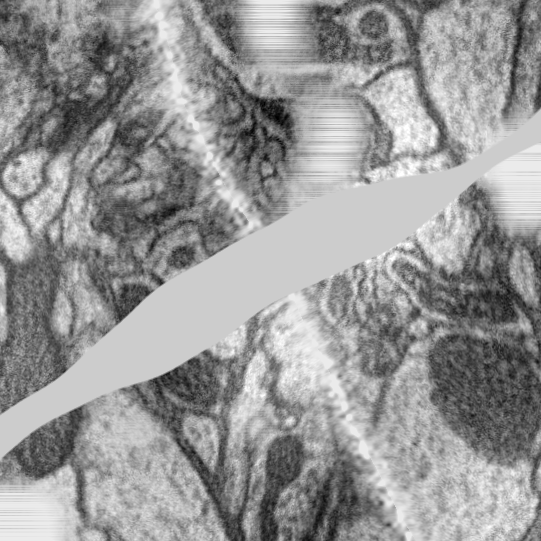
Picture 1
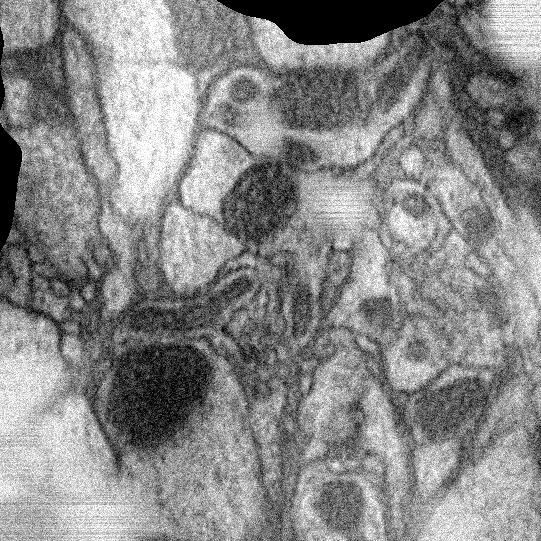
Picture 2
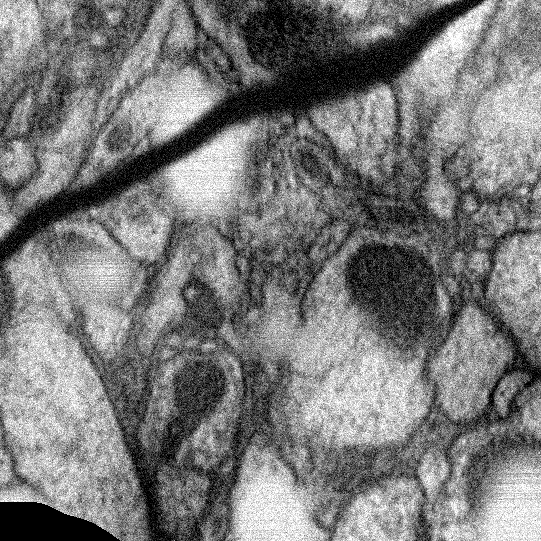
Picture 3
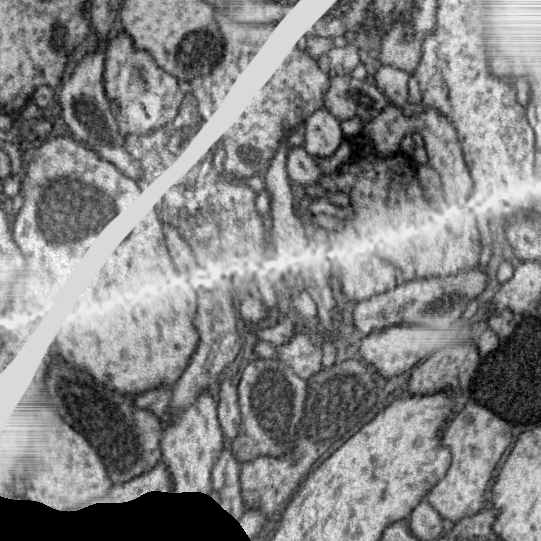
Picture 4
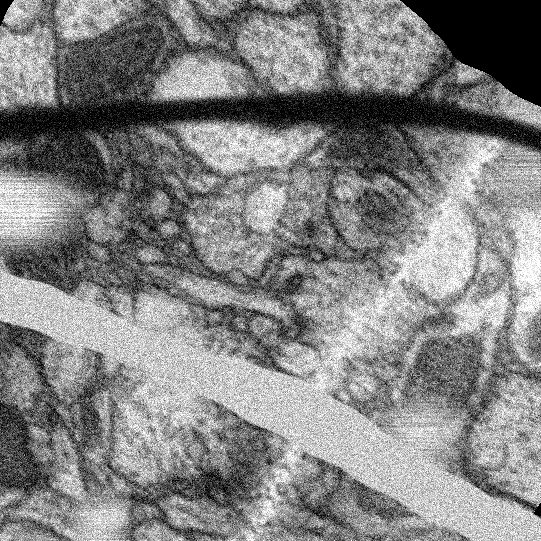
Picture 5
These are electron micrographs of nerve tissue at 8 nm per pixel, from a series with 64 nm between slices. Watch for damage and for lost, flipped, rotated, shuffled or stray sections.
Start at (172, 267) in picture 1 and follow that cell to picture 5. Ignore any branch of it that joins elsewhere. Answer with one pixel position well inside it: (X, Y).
(155, 310)

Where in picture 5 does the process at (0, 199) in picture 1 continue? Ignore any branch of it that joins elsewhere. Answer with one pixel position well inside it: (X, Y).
(65, 476)

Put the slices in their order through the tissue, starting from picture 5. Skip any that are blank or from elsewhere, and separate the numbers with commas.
5, 4, 3, 2, 1

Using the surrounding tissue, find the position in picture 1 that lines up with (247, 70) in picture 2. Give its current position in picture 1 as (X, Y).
(369, 5)

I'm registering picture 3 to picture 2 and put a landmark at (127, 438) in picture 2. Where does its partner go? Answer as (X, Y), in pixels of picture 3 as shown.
(418, 352)

